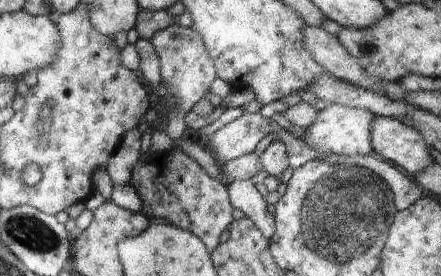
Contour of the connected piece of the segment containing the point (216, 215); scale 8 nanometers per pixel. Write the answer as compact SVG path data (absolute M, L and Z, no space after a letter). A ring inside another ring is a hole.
M169 143L167 149L150 148L142 154L145 154L144 162L137 161L134 165L130 184L137 190L148 214L152 219L166 220L171 225L194 233L205 241L210 252L216 250L216 246L220 244L220 232L224 232L232 224L232 214L230 214L232 206L228 202L229 192L226 192L226 186L222 186L218 180L210 178L204 172L204 168L200 168L194 159L182 151L182 147L174 143Z

